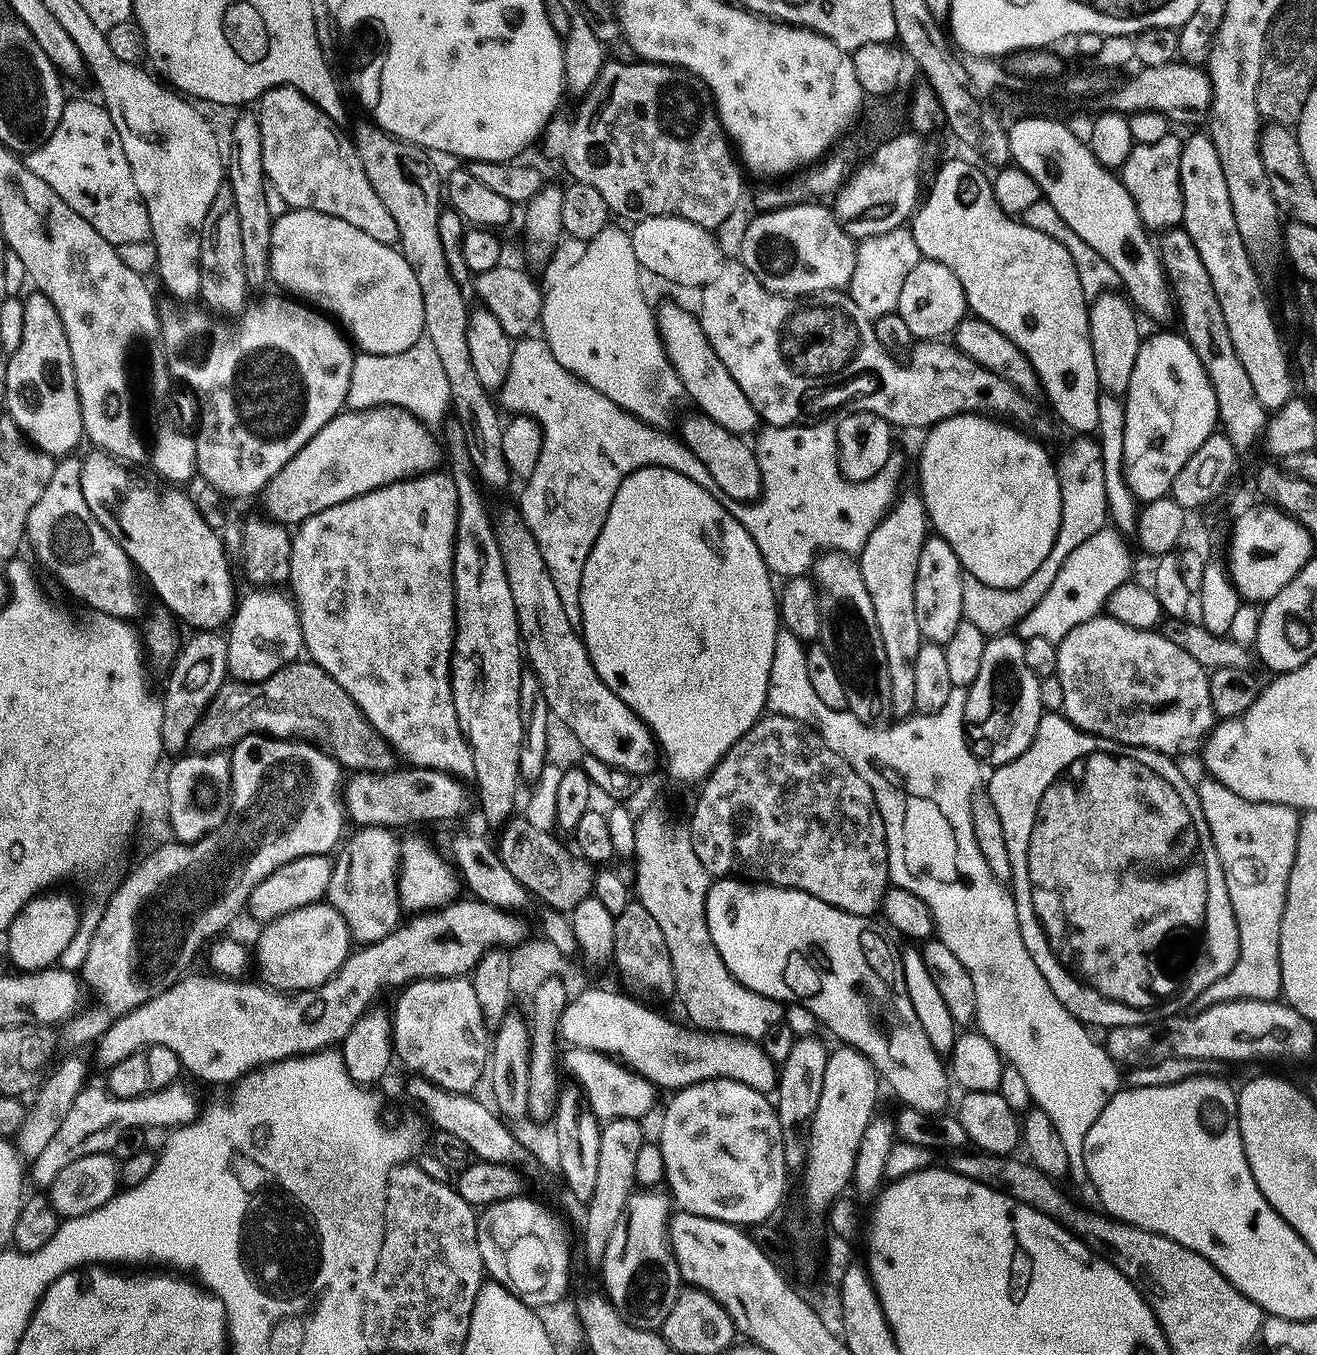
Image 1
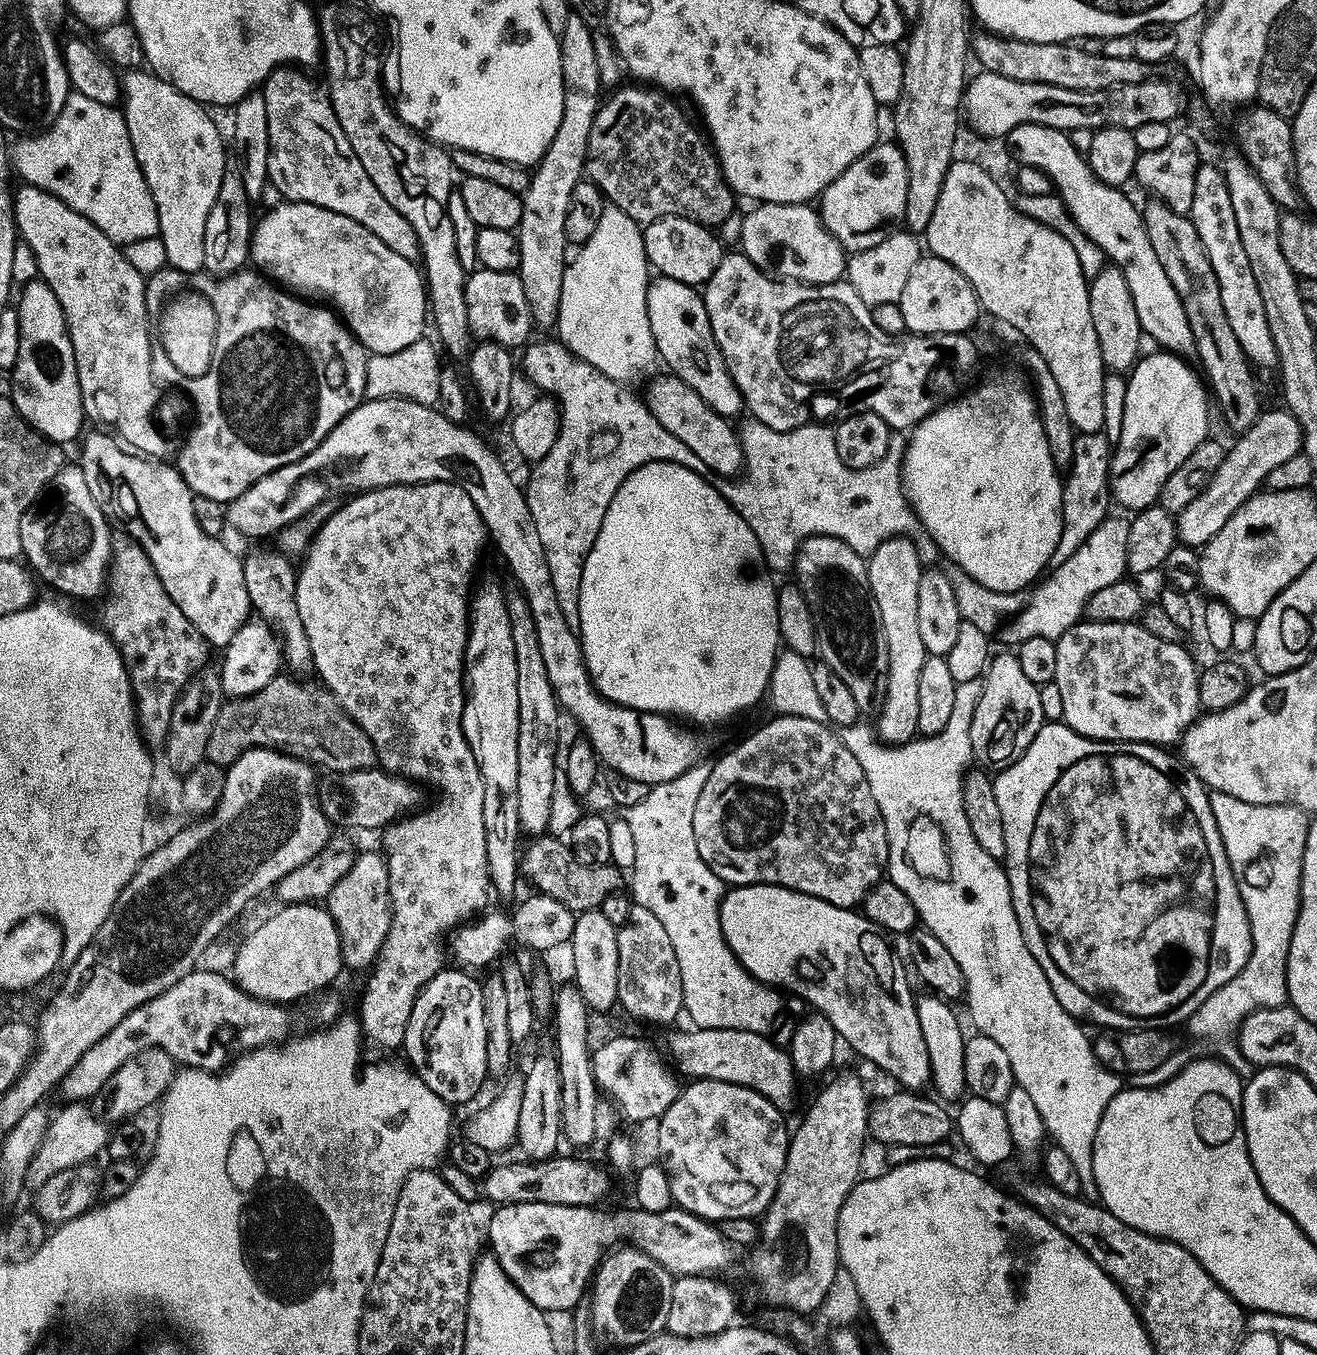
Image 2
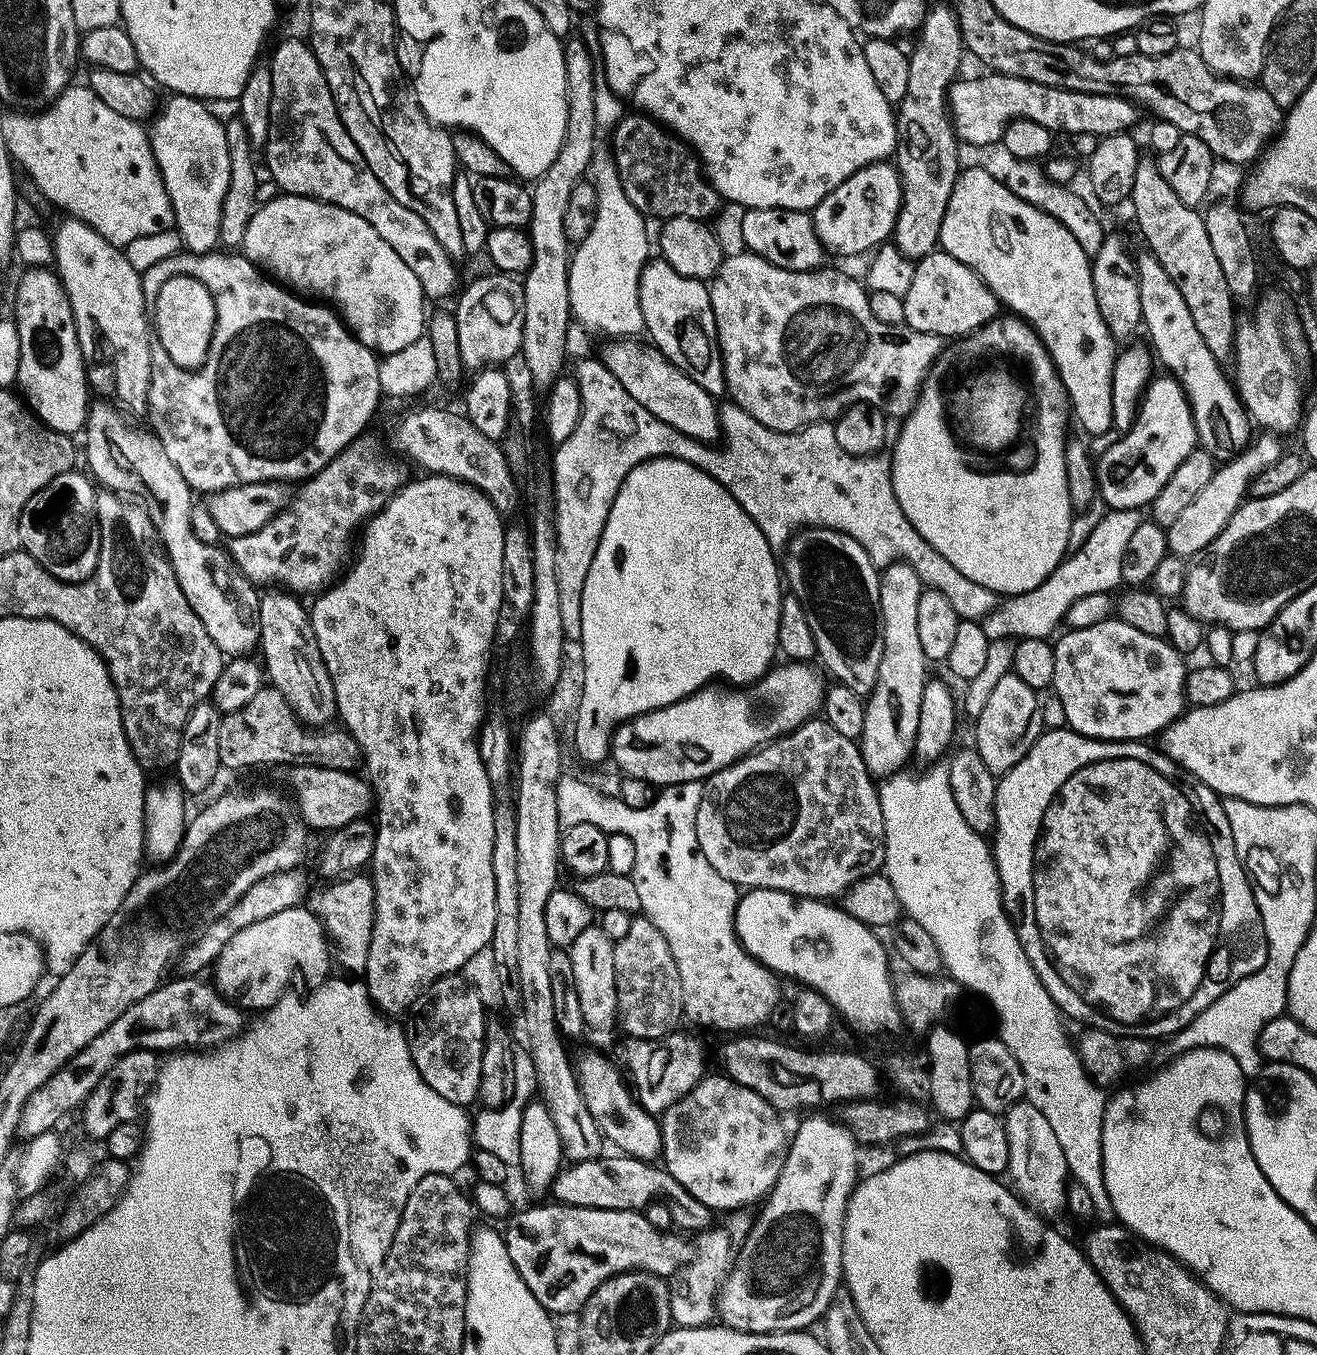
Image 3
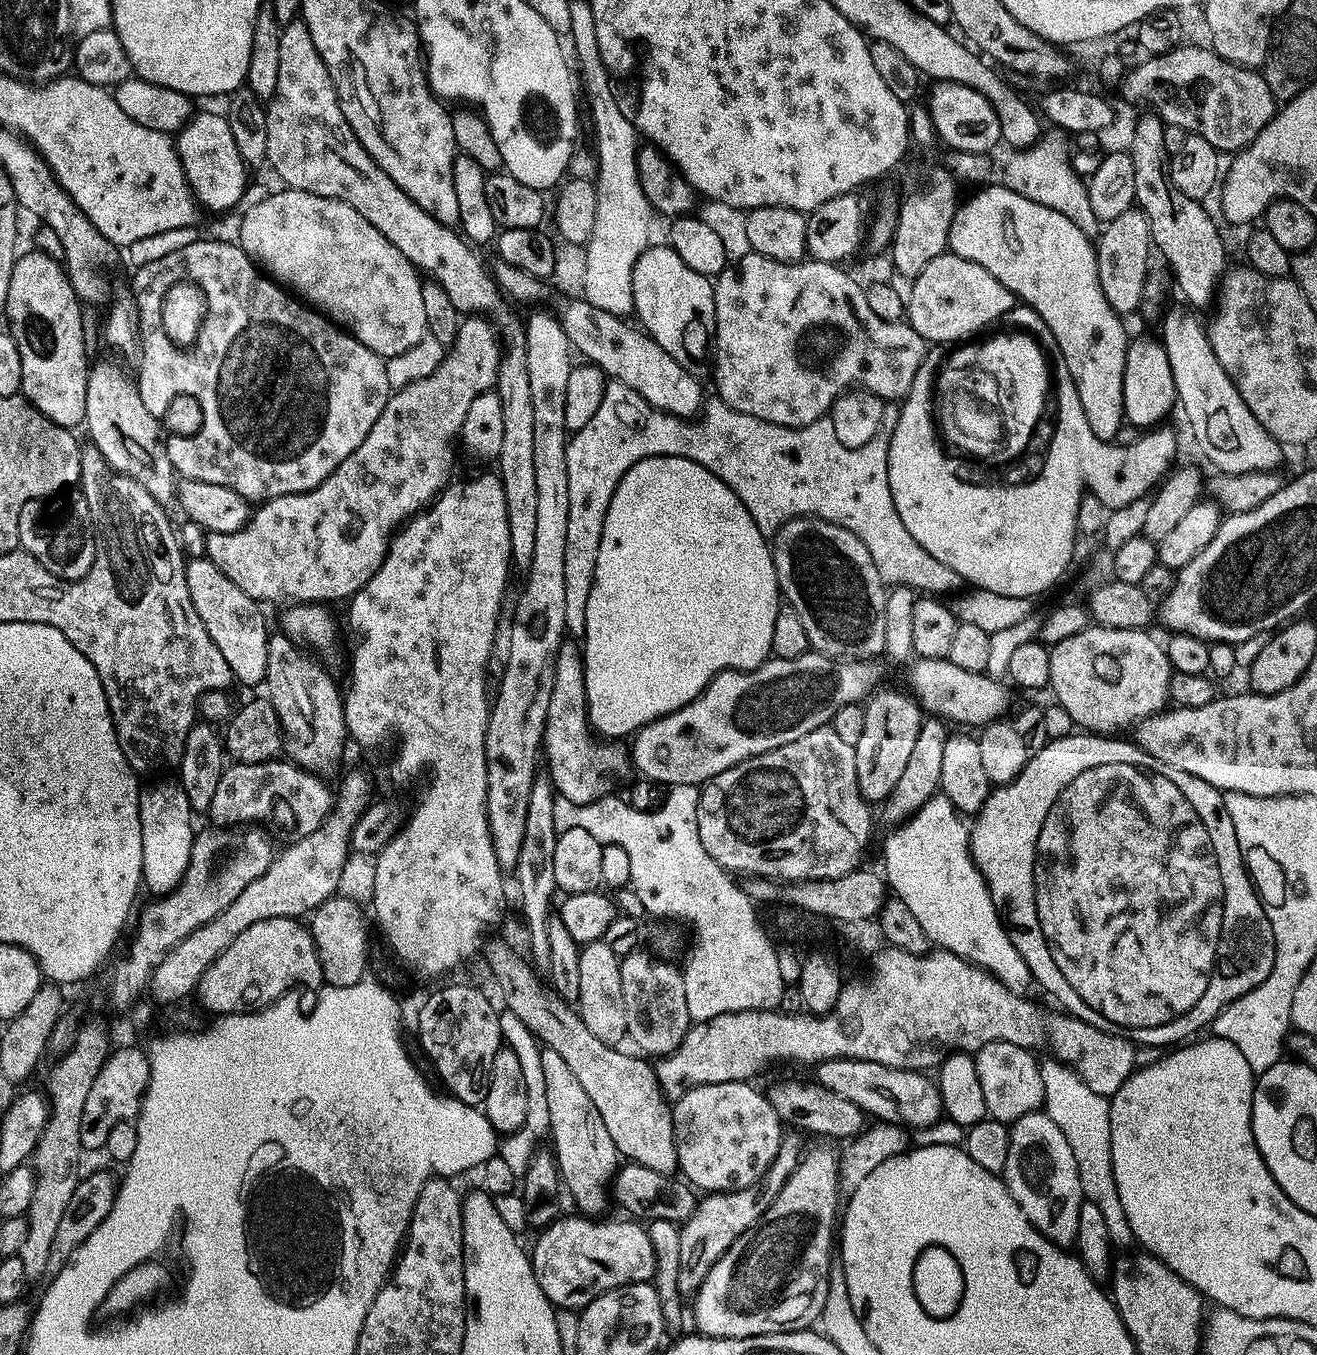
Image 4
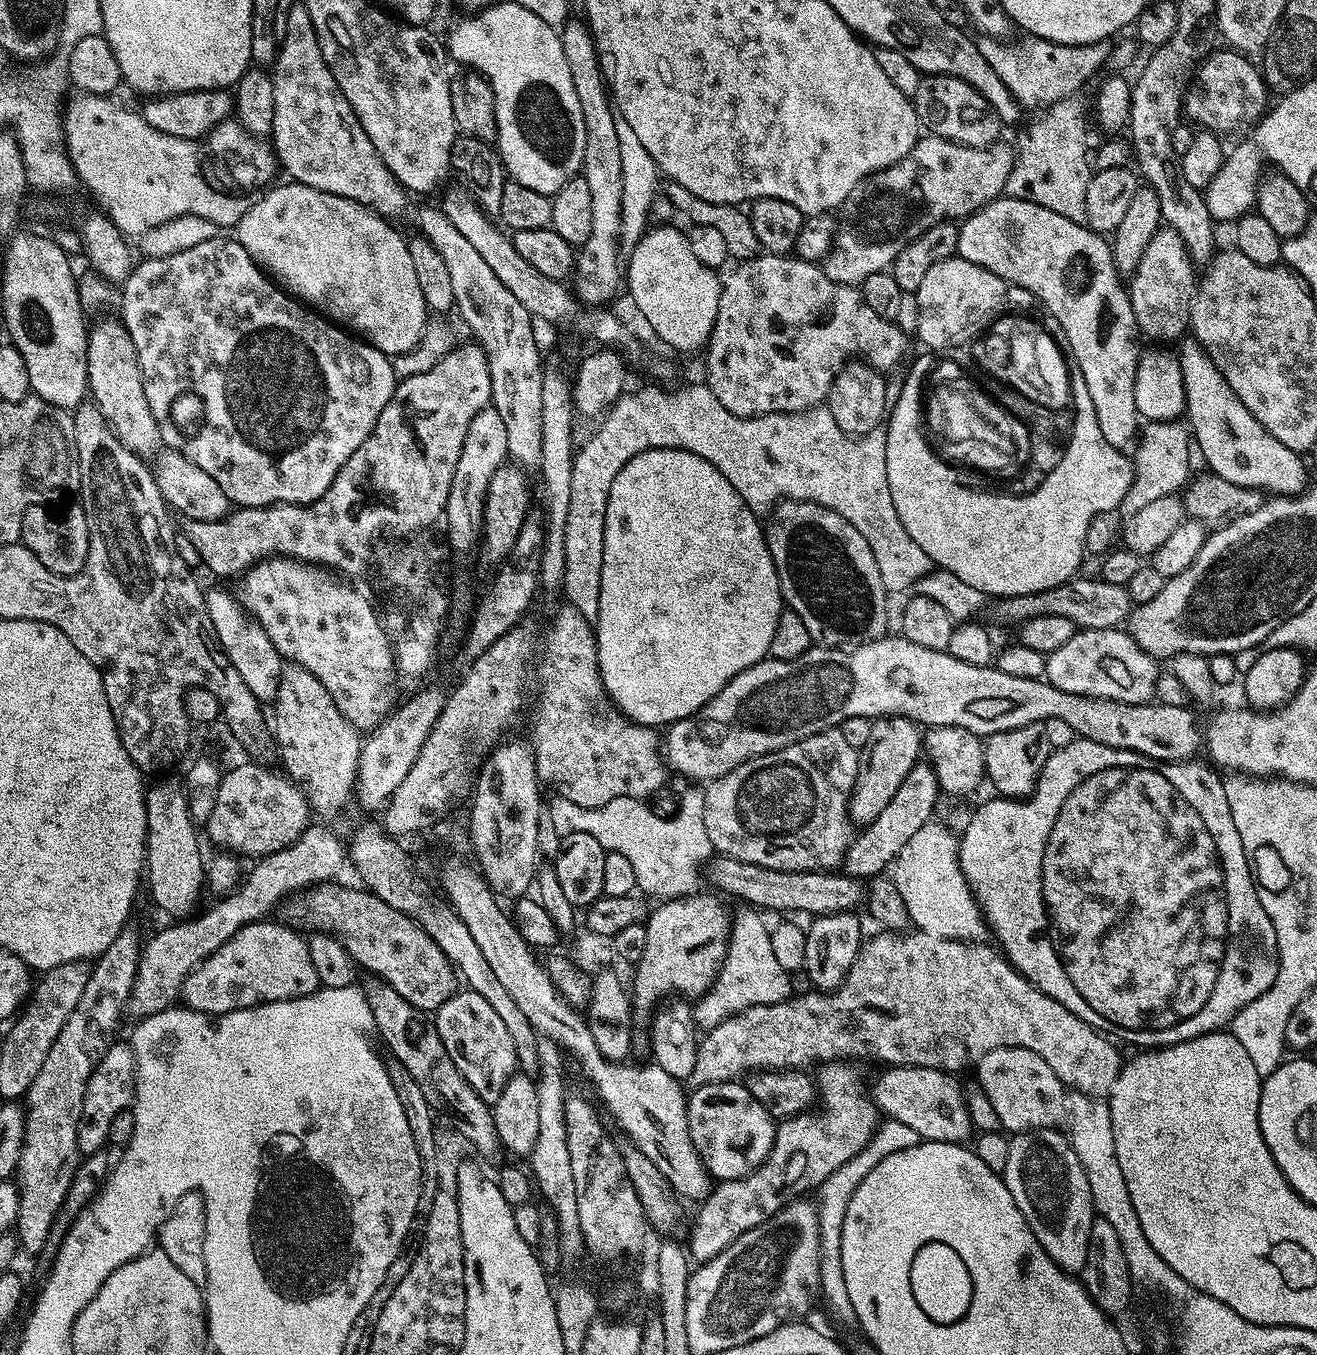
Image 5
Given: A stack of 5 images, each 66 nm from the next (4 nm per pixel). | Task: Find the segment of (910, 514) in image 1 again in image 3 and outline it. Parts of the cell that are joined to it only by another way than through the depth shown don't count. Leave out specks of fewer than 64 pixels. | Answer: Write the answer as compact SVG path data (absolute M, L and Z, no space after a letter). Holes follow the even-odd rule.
M892 564L889 568L883 569L880 577L880 605L884 623L884 657L876 689L866 700L866 730L858 741L868 772L874 778L887 778L907 769L908 759L911 761L916 751L918 722L922 718L922 694L930 679L930 662L926 658L926 650L922 650L922 642L918 635L918 606L922 602L925 590L924 583L918 578L918 574L914 574L909 564Z

